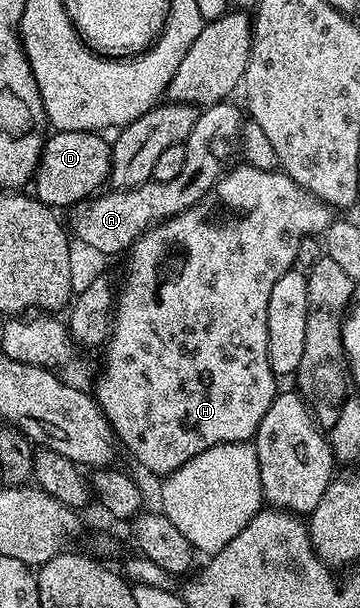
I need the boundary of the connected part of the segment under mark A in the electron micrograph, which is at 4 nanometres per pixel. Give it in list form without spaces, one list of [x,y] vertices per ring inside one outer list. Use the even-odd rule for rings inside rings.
[[[223,101],[199,110],[196,125],[192,125],[192,133],[186,138],[184,169],[180,169],[180,173],[177,177],[172,177],[172,181],[151,181],[142,183],[139,187],[106,189],[74,204],[69,212],[70,223],[68,219],[73,238],[100,249],[101,253],[109,257],[115,257],[121,251],[122,254],[127,252],[131,244],[150,228],[201,203],[214,188],[214,184],[226,174],[231,162],[229,159],[239,154],[244,111],[239,104],[238,107],[234,101]]]

